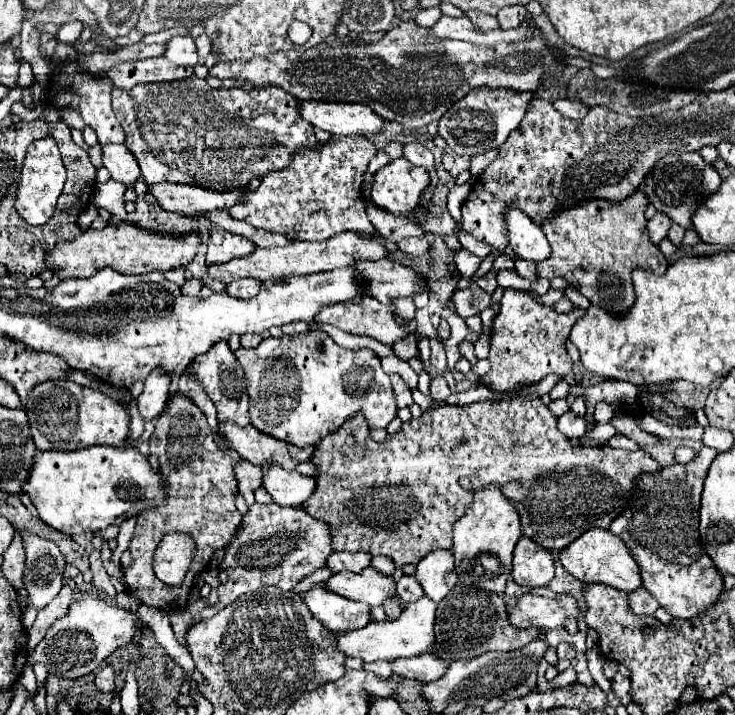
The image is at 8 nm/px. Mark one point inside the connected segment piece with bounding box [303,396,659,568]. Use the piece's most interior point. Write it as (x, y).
(400, 498)

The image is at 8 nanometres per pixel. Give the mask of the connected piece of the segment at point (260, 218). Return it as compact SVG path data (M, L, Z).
M333 136L331 142L323 144L321 148L303 148L297 154L293 154L293 162L289 168L267 174L255 192L241 194L239 204L229 208L229 216L235 220L243 220L255 228L283 234L289 240L321 242L345 230L373 234L375 226L371 224L365 212L365 200L361 196L361 182L375 154L377 154L377 148L363 136Z

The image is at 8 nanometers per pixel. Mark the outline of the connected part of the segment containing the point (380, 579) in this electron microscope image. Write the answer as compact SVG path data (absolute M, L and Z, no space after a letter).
M371 566L365 568L365 572L361 574L353 572L333 574L325 582L325 586L329 588L329 592L337 592L339 596L345 596L355 602L365 602L369 606L383 606L383 602L389 598L395 598L401 606L405 606L405 602L395 592L393 578L375 572Z

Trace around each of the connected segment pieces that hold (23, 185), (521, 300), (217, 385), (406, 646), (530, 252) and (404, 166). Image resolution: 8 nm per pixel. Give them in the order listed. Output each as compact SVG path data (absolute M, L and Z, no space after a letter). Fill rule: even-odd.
M53 138L35 140L33 144L29 144L23 166L21 166L21 180L15 192L15 210L29 226L45 224L55 210L63 184L65 184L65 166L55 140Z
M507 288L503 292L501 310L491 330L491 372L481 376L479 382L497 394L511 394L519 392L523 386L541 382L547 374L567 376L573 370L573 360L565 350L565 340L569 338L575 320L577 316L557 314L551 306L535 302L525 292Z
M217 342L207 354L201 354L193 360L193 364L189 364L189 374L195 376L201 384L201 388L205 390L205 394L209 396L209 400L215 404L217 408L217 418L219 422L223 420L231 420L237 424L247 426L249 424L249 396L247 396L247 386L245 386L245 378L243 372L237 364L235 354L229 350L227 342Z
M423 596L417 602L411 602L403 608L397 620L387 622L369 622L365 628L353 632L339 632L335 638L335 646L349 658L359 658L363 662L375 660L395 660L395 658L411 658L425 652L431 652L435 638L433 638L433 620L435 620L435 602Z
M509 208L505 214L505 222L509 228L509 244L519 258L541 262L551 256L551 248L545 240L543 230L533 224L521 210Z
M405 158L393 160L375 172L371 204L395 216L409 216L421 204L421 196L429 184L431 178L423 168L409 164Z

